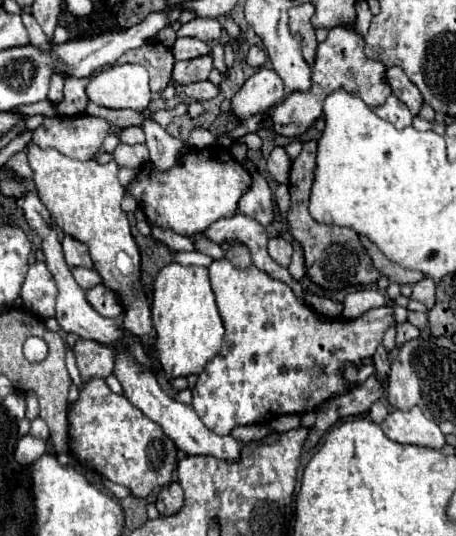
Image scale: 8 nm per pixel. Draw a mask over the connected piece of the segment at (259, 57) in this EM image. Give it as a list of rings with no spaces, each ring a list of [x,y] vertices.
[[[255,45],[249,49],[249,53],[247,53],[247,57],[245,57],[245,61],[247,61],[251,67],[261,67],[261,65],[265,63],[265,59],[267,59],[265,51],[259,49],[259,47],[255,47]]]

